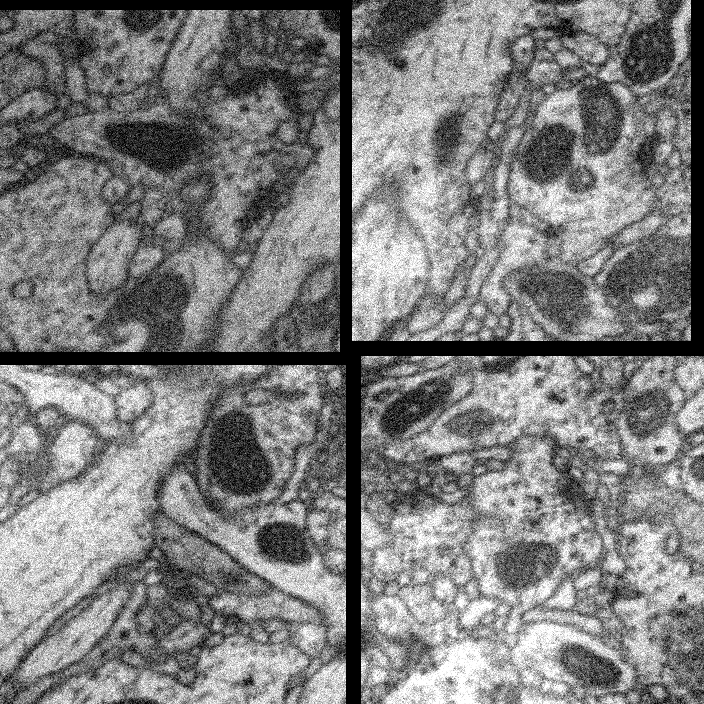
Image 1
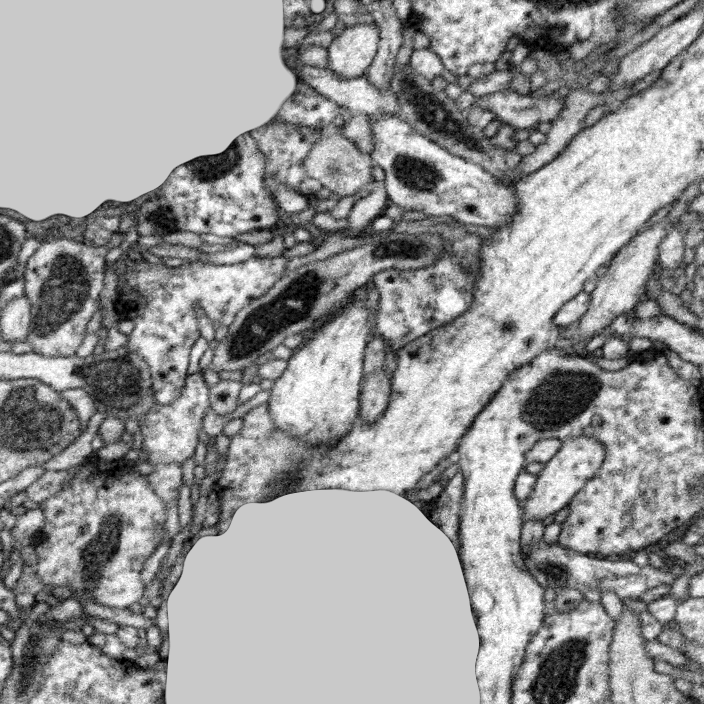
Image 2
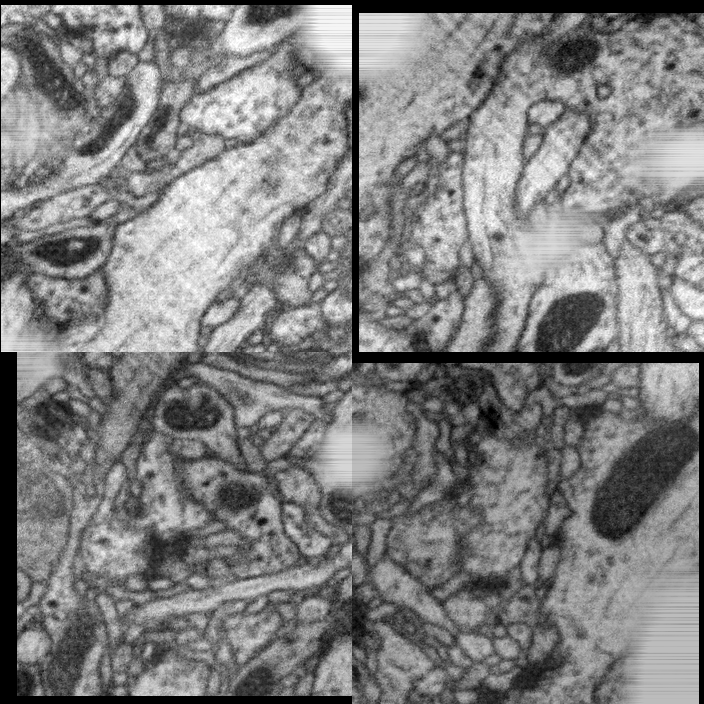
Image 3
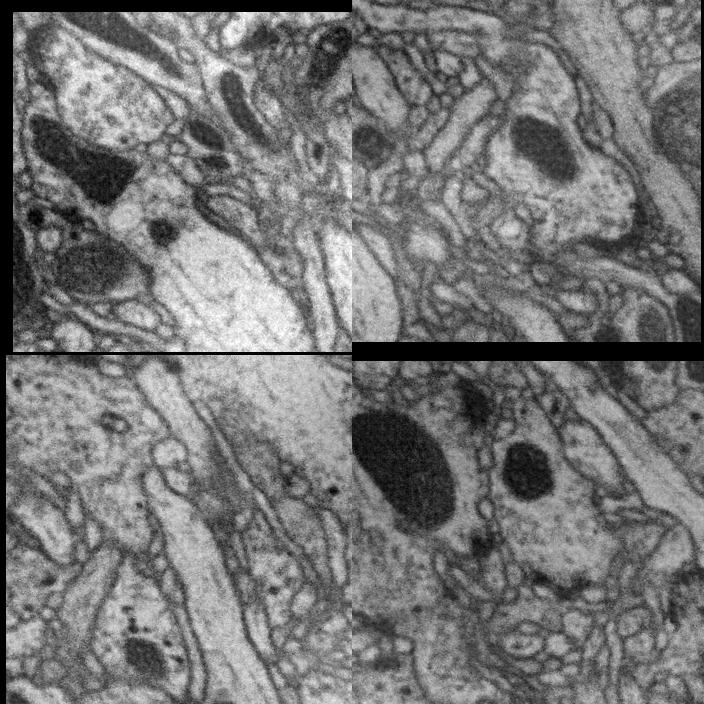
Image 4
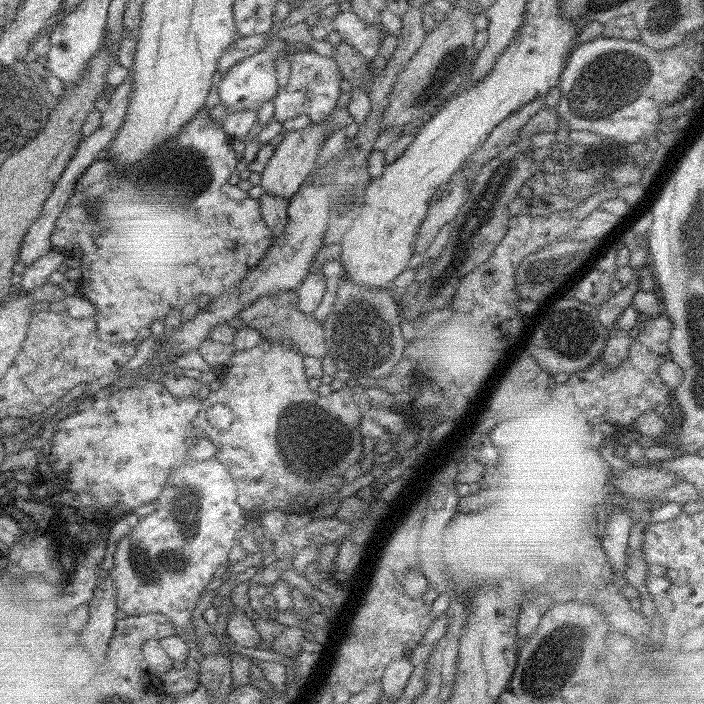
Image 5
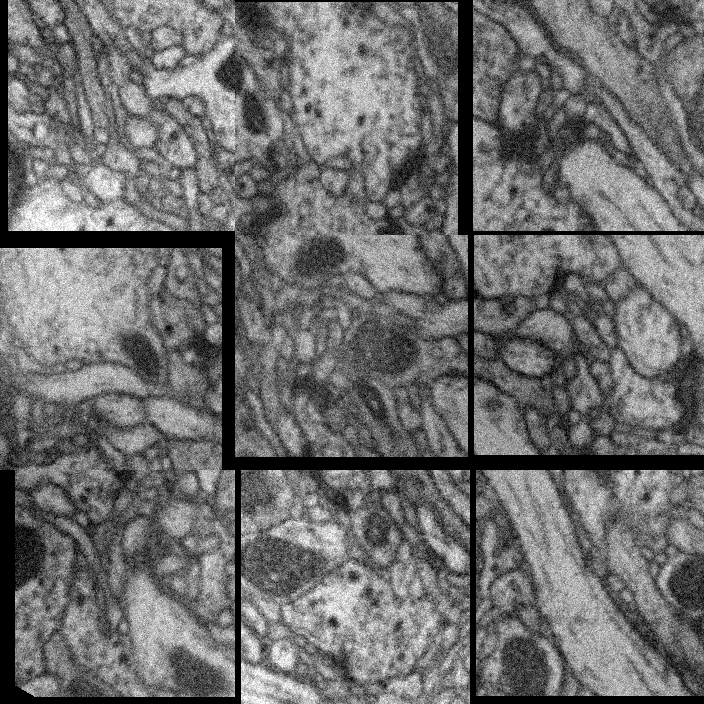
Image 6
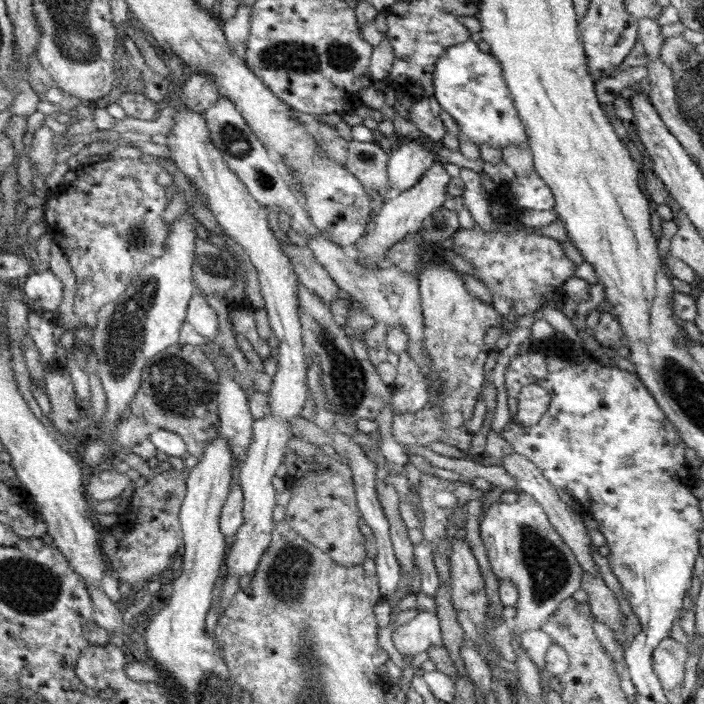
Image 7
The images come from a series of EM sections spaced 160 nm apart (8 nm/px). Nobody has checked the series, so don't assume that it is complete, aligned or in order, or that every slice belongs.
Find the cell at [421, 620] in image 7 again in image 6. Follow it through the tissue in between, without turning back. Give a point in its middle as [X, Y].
[105, 186]

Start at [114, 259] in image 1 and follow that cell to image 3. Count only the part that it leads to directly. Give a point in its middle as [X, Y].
[561, 141]

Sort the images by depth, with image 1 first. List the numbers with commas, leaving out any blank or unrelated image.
1, 2, 3, 4, 5, 6, 7

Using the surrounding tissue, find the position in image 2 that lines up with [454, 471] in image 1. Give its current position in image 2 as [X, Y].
[258, 237]

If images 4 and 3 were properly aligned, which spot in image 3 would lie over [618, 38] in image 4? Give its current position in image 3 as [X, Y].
[97, 392]

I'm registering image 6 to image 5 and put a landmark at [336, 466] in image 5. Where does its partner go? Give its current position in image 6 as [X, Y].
[273, 264]

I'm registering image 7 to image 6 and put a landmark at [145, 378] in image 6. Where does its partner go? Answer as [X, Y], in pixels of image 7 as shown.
[261, 525]

